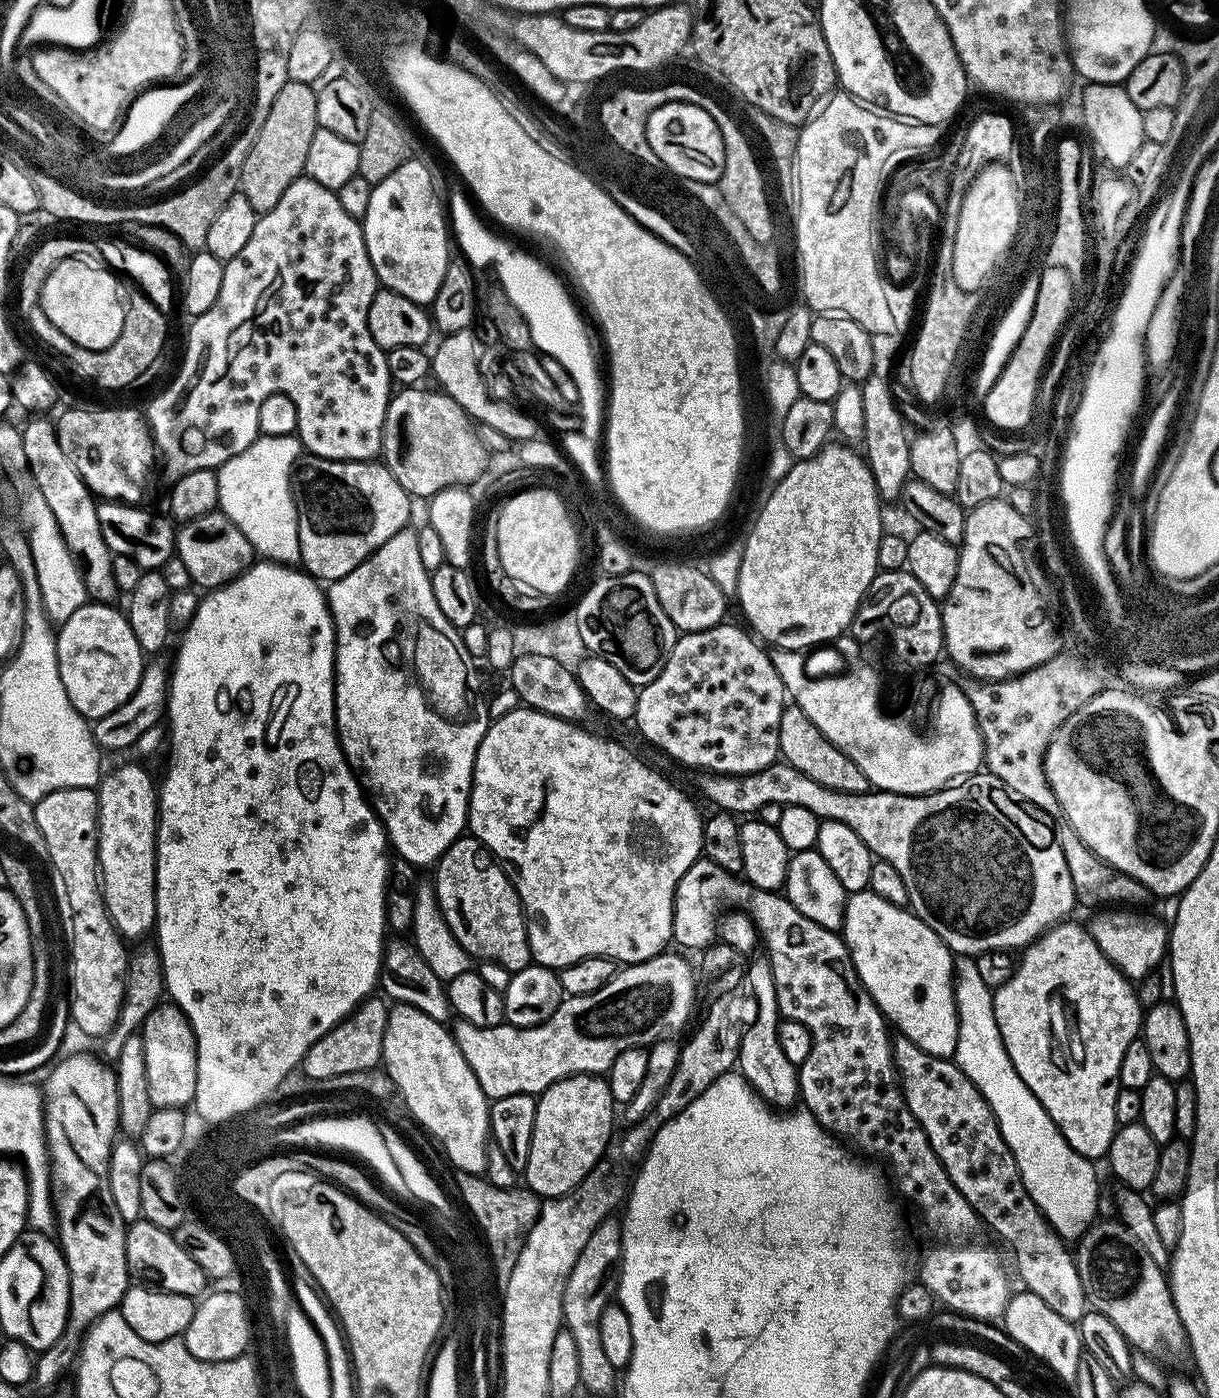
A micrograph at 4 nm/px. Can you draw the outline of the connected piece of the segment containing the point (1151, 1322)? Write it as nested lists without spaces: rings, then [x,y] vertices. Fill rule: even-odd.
[[[1097,1219],[1086,1235],[1080,1237],[1074,1248],[1076,1269],[1078,1278],[1082,1278],[1085,1300],[1088,1301],[1091,1311],[1106,1314],[1106,1318],[1110,1318],[1110,1322],[1114,1322],[1114,1326],[1122,1330],[1133,1349],[1144,1351],[1160,1362],[1164,1362],[1164,1359],[1180,1360],[1183,1356],[1185,1359],[1188,1352],[1188,1335],[1182,1326],[1182,1318],[1178,1318],[1165,1269],[1160,1268],[1158,1262],[1154,1262],[1154,1258],[1146,1254],[1146,1250],[1142,1250],[1138,1238],[1134,1238],[1134,1234],[1130,1234],[1130,1230],[1126,1230],[1126,1226],[1120,1223],[1119,1219],[1111,1219]]]

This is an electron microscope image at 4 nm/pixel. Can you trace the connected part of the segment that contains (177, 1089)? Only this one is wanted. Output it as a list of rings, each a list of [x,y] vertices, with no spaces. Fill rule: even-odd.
[[[171,1002],[161,1003],[145,1019],[143,1034],[144,1077],[153,1109],[191,1105],[196,1095],[196,1039],[183,1012]]]

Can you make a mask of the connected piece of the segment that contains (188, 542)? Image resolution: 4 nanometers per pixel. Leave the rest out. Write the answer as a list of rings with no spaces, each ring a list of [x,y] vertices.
[[[219,510],[202,514],[202,518],[185,520],[179,525],[175,555],[182,558],[186,570],[190,570],[193,585],[200,590],[221,588],[254,563],[254,553],[250,542],[246,542],[246,534],[242,534],[242,530],[238,530],[238,526],[234,526],[234,522]]]

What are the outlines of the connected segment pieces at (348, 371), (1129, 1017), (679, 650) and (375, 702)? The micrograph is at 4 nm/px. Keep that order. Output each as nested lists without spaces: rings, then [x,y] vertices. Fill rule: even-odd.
[[[307,178],[295,180],[282,194],[278,206],[274,210],[263,213],[254,226],[254,234],[250,234],[250,242],[234,258],[224,265],[222,274],[222,290],[218,294],[218,302],[206,310],[206,314],[195,317],[188,328],[188,349],[184,352],[184,365],[180,373],[172,380],[172,385],[161,396],[156,396],[146,407],[148,427],[152,429],[152,442],[156,445],[159,463],[164,464],[164,472],[169,481],[176,481],[190,470],[210,468],[218,470],[230,458],[242,454],[246,446],[257,439],[258,410],[262,410],[262,402],[274,394],[288,396],[290,402],[298,410],[298,426],[296,432],[301,445],[311,455],[320,456],[324,460],[376,460],[381,455],[380,443],[384,433],[384,419],[388,409],[388,401],[394,395],[394,385],[386,366],[385,349],[379,348],[370,334],[368,315],[370,302],[374,302],[374,294],[378,291],[376,271],[370,262],[370,254],[366,250],[364,229],[361,221],[350,218],[346,210],[342,210],[342,202],[338,202],[335,191],[326,186],[318,186],[318,182]]]
[[[1061,922],[1056,924],[1047,932],[1042,933],[1034,943],[1023,949],[1010,982],[1006,982],[992,993],[994,1022],[998,1022],[998,1034],[1002,1034],[1006,1054],[1010,1054],[1010,1062],[1014,1062],[1014,1070],[1018,1070],[1022,1082],[1026,1082],[1026,1086],[1030,1086],[1030,1090],[1038,1098],[1038,1102],[1042,1102],[1046,1114],[1050,1114],[1050,1118],[1056,1123],[1057,1130],[1066,1138],[1066,1142],[1070,1142],[1072,1149],[1088,1160],[1096,1162],[1099,1161],[1099,1156],[1100,1159],[1107,1157],[1108,1147],[1118,1127],[1114,1118],[1114,1098],[1118,1098],[1121,1086],[1120,1081],[1116,1079],[1116,1075],[1122,1066],[1122,1054],[1126,1054],[1126,1046],[1130,1046],[1130,1042],[1141,1035],[1142,1009],[1140,1000],[1136,996],[1133,981],[1121,973],[1112,964],[1110,958],[1099,949],[1098,943],[1095,942],[1089,929],[1083,923],[1082,925],[1072,923]]]
[[[721,622],[710,630],[698,630],[697,632],[685,632],[677,635],[674,650],[670,650],[670,658],[666,658],[666,666],[662,666],[662,674],[658,674],[658,678],[654,678],[654,682],[643,685],[636,693],[634,725],[636,724],[637,730],[658,751],[665,752],[670,759],[677,760],[678,763],[685,764],[688,768],[704,768],[700,770],[705,773],[719,772],[721,776],[749,776],[758,770],[766,770],[766,766],[777,763],[780,756],[778,722],[782,722],[782,714],[786,707],[786,693],[782,686],[782,678],[778,678],[778,670],[774,670],[772,657],[762,647],[761,641],[755,635],[745,631],[743,627],[740,629],[738,625],[728,623]]]
[[[406,527],[398,534],[394,534],[390,542],[383,544],[373,556],[369,556],[354,570],[350,570],[350,574],[346,574],[340,580],[331,581],[327,585],[326,595],[332,621],[336,623],[336,730],[340,737],[340,749],[348,757],[348,762],[353,769],[362,773],[363,783],[370,793],[370,803],[376,809],[384,831],[388,833],[395,855],[420,870],[427,864],[428,867],[435,865],[440,856],[446,854],[448,847],[465,835],[468,828],[468,800],[472,797],[472,771],[478,746],[490,723],[485,697],[480,697],[472,689],[472,683],[476,680],[475,674],[472,673],[474,659],[464,649],[464,643],[460,637],[461,629],[454,627],[446,618],[446,614],[438,610],[438,602],[434,598],[432,589],[432,578],[426,566],[422,566],[422,557],[418,554],[418,538],[411,527]]]

